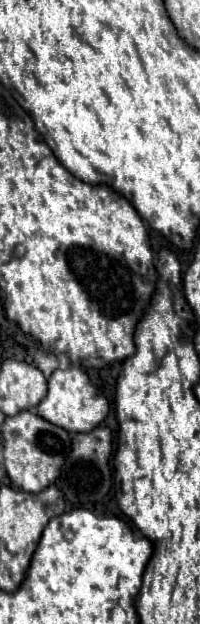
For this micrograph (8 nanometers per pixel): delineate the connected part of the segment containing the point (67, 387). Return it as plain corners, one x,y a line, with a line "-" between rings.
82,368
54,370
48,380
48,394
38,404
38,416
50,420
54,426
66,428
66,432
92,432
108,414
106,398
90,384
88,374

